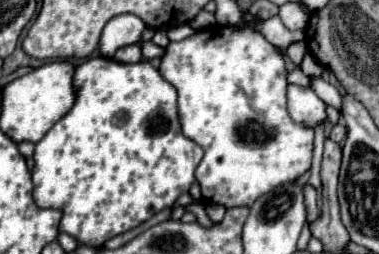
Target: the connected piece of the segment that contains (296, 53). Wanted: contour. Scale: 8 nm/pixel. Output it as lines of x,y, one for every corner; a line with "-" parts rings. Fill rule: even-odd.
293,41
289,47
287,47
287,57
293,61
293,63
301,63
301,59
303,59
303,55
307,53
307,45
305,45
305,41

